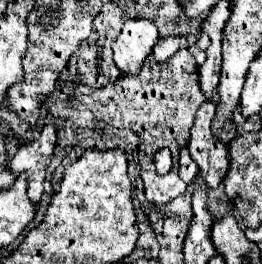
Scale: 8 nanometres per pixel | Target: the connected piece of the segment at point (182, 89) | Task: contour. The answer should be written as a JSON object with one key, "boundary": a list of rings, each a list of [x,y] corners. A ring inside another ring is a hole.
{"boundary":[[[181,49],[173,55],[173,59],[157,63],[153,55],[147,57],[143,69],[139,75],[121,75],[115,83],[103,87],[103,89],[91,89],[91,87],[79,87],[75,91],[75,97],[91,109],[91,113],[113,127],[121,129],[133,129],[139,135],[141,147],[139,147],[139,167],[141,167],[141,179],[145,185],[147,201],[151,203],[169,203],[171,199],[179,197],[187,185],[179,179],[177,167],[171,169],[167,175],[157,175],[153,165],[153,155],[161,147],[171,149],[173,155],[179,155],[181,147],[187,147],[189,143],[189,131],[193,127],[196,112],[205,103],[205,95],[199,89],[197,81],[197,63],[193,55],[187,49]],[[191,109],[191,123],[187,123],[185,111]]]}

